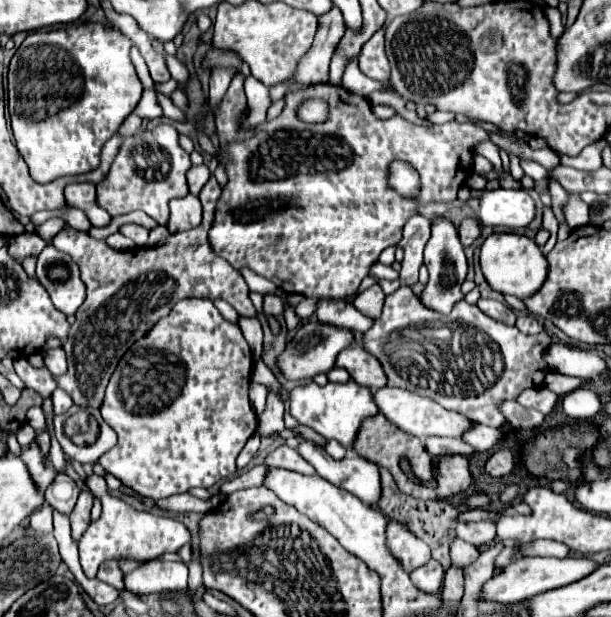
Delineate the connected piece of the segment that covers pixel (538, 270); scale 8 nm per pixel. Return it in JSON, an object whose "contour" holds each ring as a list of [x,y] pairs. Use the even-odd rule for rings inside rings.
{"contour":[[[494,232],[490,234],[480,248],[480,268],[486,282],[500,294],[512,294],[516,298],[526,298],[538,292],[548,274],[548,262],[542,256],[540,246],[522,234],[512,232]]]}

